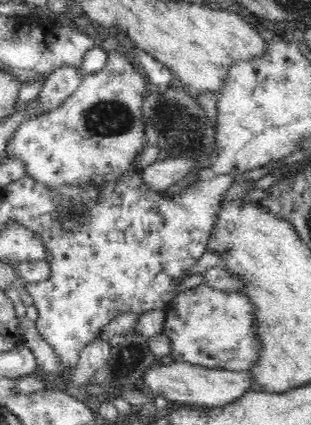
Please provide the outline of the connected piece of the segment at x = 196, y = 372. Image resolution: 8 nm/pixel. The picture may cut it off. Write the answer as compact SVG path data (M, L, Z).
M173 361L169 364L152 365L143 375L140 386L144 386L155 396L162 396L168 401L182 403L189 407L222 407L238 397L242 397L252 389L253 377L250 371L230 371L224 369L210 369L201 365L192 365L185 361Z

